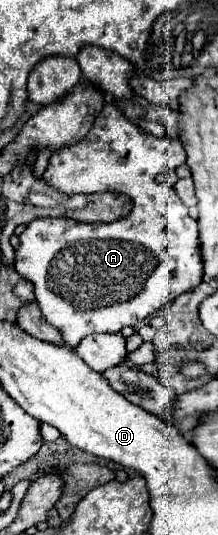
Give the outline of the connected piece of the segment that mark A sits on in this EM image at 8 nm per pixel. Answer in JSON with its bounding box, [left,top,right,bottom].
[16,103,202,347]

